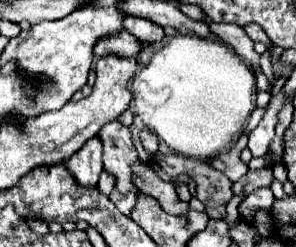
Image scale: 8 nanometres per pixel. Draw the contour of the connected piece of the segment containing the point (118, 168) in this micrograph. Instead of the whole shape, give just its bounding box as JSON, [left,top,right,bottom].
[100,121,146,193]

